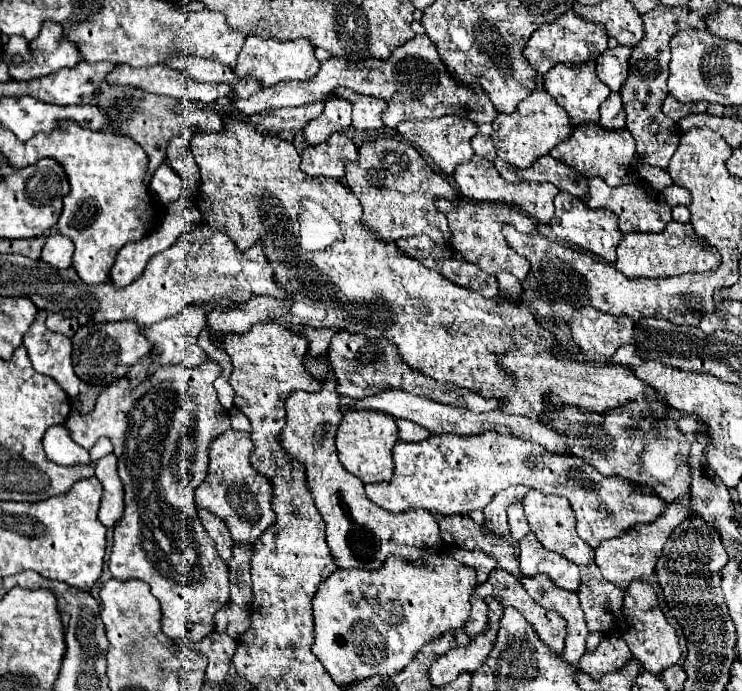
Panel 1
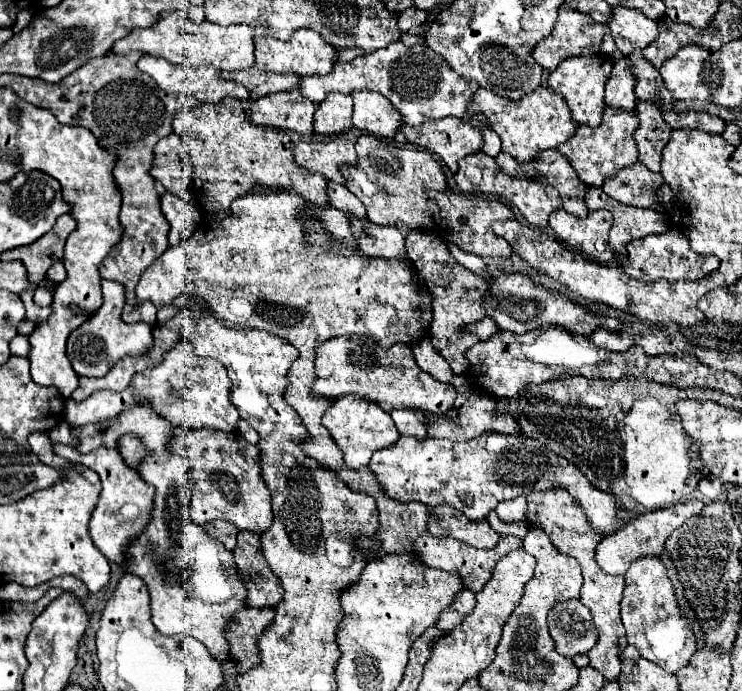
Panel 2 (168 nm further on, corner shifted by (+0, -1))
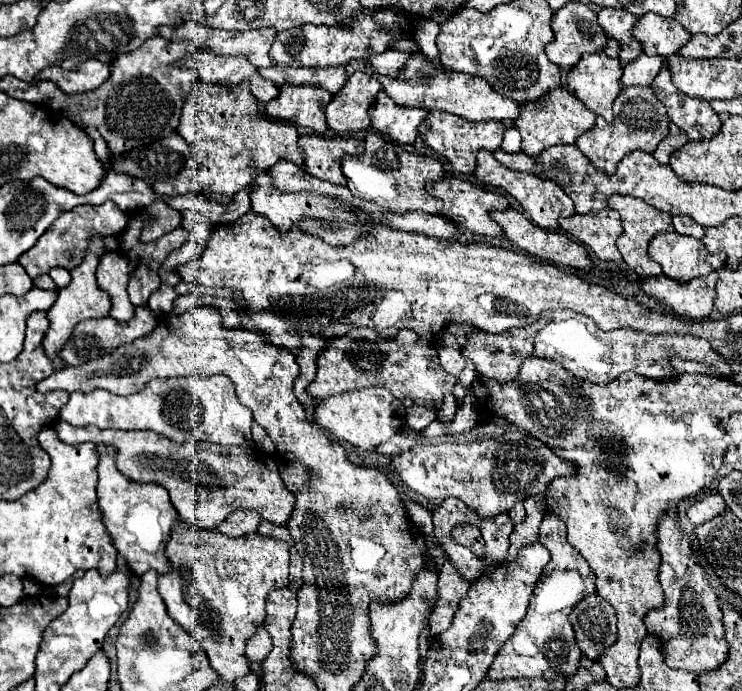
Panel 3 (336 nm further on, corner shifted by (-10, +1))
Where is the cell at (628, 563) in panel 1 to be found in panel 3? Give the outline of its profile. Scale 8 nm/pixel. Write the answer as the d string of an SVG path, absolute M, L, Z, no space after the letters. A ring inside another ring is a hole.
M709 493L704 496L703 499L696 501L688 513L686 513L686 519L690 519L692 525L700 525L712 517L716 517L718 513L722 513L726 509L724 505L724 499L720 497L720 494Z

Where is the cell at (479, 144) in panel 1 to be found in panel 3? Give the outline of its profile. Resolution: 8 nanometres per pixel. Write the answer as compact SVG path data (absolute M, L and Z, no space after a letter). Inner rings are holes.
M506 127L500 149L508 151L508 153L516 153L516 151L520 151L520 133L518 133L514 127Z

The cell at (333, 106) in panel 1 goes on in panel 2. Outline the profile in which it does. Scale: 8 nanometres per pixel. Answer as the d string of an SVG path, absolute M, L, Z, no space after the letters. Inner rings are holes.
M330 93L316 109L314 133L334 135L352 127L352 97L342 93Z

